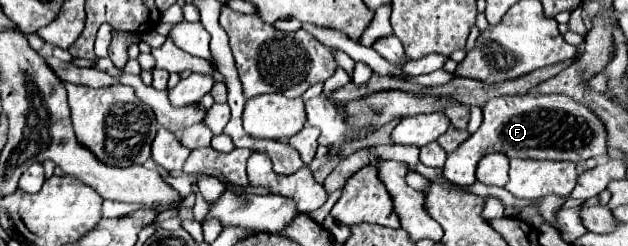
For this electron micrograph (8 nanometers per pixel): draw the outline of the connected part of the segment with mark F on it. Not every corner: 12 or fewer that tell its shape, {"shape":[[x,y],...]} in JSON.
{"shape":[[565,94],[493,98],[443,176],[477,182],[477,162],[607,156],[591,108]]}

